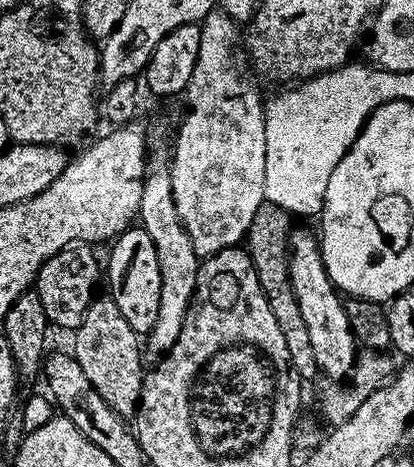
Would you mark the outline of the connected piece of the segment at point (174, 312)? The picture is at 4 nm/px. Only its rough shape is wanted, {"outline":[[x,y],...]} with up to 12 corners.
{"outline":[[172,173],[144,177],[139,227],[150,234],[162,298],[146,348],[169,352],[202,260],[178,218]]}

